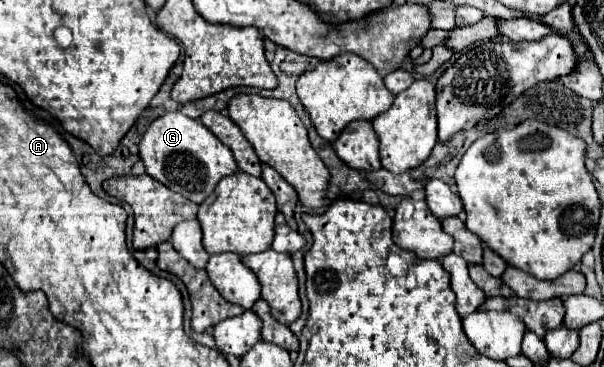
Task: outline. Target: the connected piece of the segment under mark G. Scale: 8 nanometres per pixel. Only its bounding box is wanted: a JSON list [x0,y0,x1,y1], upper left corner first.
[139,112,239,204]

